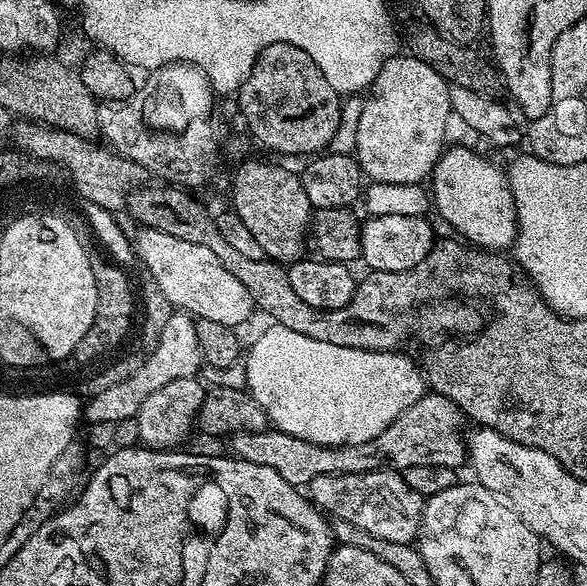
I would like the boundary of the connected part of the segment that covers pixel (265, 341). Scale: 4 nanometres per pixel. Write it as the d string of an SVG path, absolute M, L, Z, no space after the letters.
M275 324L269 325L269 327L269 330L266 331L249 350L247 347L246 362L248 358L248 383L246 383L246 386L254 401L266 412L269 423L271 423L275 429L286 432L290 436L298 436L298 440L313 442L319 446L366 444L370 440L374 440L374 436L378 432L390 428L390 424L394 424L394 420L398 420L398 416L402 416L402 412L406 412L406 408L410 408L410 404L414 404L419 398L424 397L426 393L426 378L422 373L421 367L417 365L417 363L415 366L415 364L404 355L404 352L342 348L338 344L322 344L322 340L310 340L310 336L301 336L298 332L290 332L290 328L282 328Z

